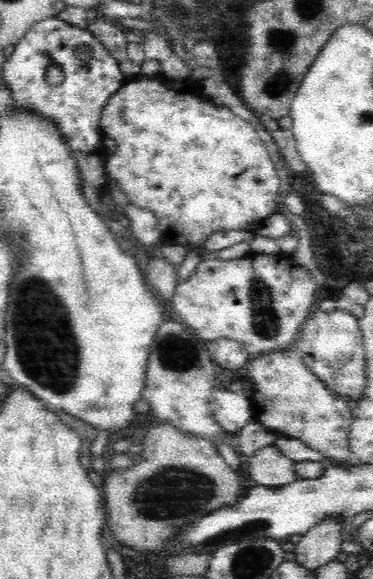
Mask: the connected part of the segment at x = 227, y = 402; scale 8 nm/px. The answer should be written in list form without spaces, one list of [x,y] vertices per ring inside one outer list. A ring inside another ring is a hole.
[[[214,389],[211,397],[211,411],[223,431],[236,433],[253,418],[252,400],[243,394],[229,390]]]

